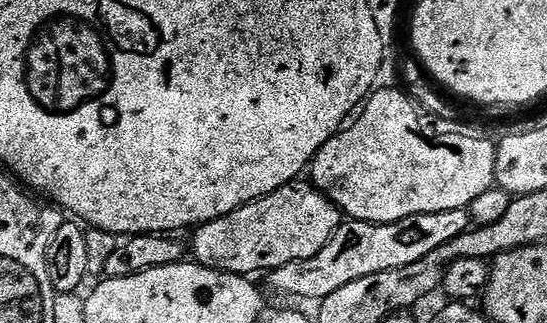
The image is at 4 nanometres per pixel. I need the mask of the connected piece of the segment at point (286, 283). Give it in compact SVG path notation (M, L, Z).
M470 209L446 210L432 214L409 216L400 222L357 222L344 221L335 229L334 236L317 252L317 256L309 256L309 260L297 260L293 264L285 264L285 268L277 268L266 275L267 282L279 294L287 298L335 298L337 288L345 288L345 284L353 284L353 280L362 280L364 276L373 276L377 272L389 272L389 268L405 268L405 264L417 264L429 252L437 252L441 244L449 244L449 240L457 240L457 236L472 229Z

